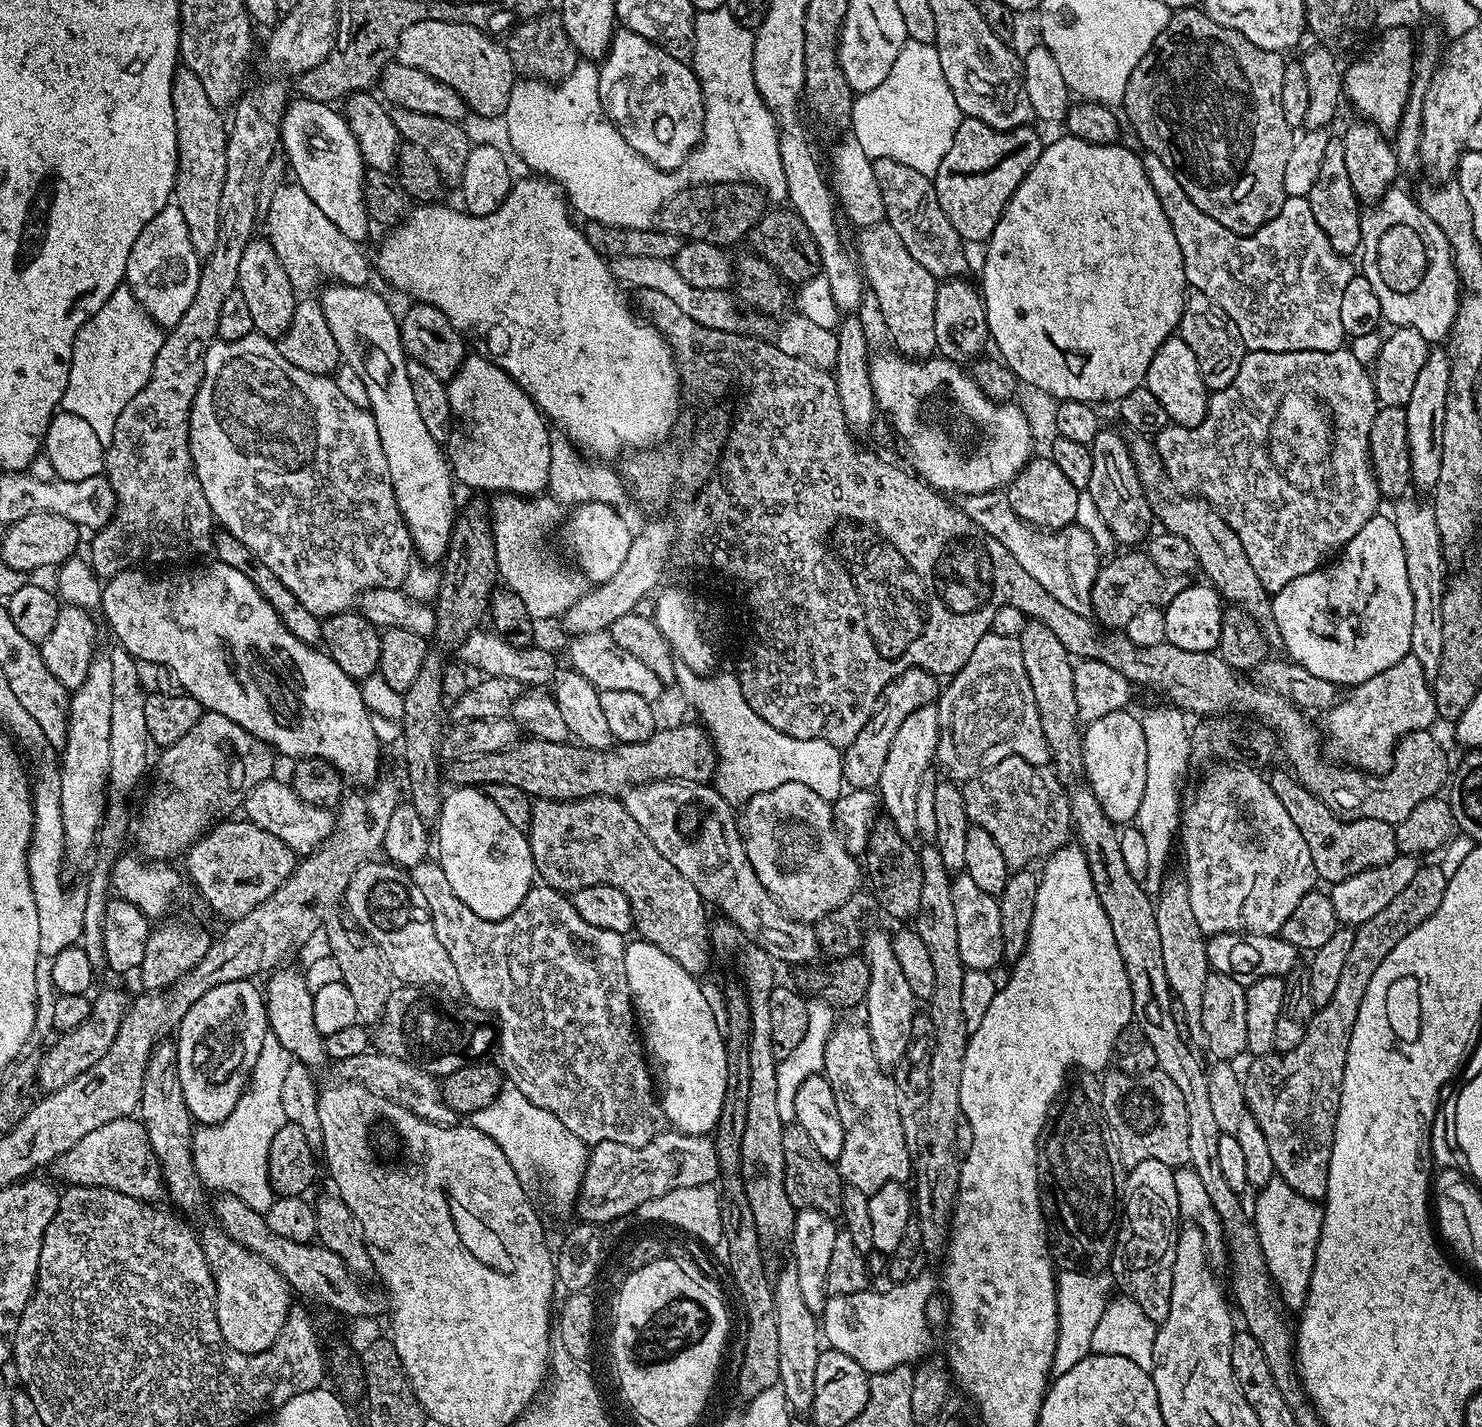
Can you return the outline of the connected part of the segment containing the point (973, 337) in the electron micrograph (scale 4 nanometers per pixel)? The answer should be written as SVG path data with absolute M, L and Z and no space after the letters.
M944 278L936 285L934 294L934 336L936 352L943 359L952 360L961 366L968 366L985 355L984 347L989 347L988 323L984 298L968 278Z

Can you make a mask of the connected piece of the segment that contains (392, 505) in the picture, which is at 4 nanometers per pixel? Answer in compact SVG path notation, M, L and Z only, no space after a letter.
M253 334L237 340L212 341L204 359L204 377L198 386L198 394L192 403L192 413L188 423L188 441L192 465L196 471L198 482L202 486L202 494L206 494L206 502L210 502L210 510L215 523L223 531L229 532L242 546L259 558L310 610L310 614L333 616L339 612L347 612L357 603L364 591L371 588L400 588L406 578L407 570L414 563L414 549L404 515L394 494L394 486L390 482L390 470L386 466L386 454L382 454L382 442L378 438L378 426L374 422L368 408L359 408L338 390L332 376L310 374L306 370L298 370L298 366L290 366L286 358L282 358L279 347L269 337Z

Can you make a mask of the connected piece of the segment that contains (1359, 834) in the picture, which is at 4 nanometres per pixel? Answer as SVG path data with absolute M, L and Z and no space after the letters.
M1291 771L1276 772L1270 776L1274 794L1286 806L1291 821L1306 838L1317 877L1327 885L1334 885L1364 869L1385 865L1399 855L1396 829L1393 825L1377 820L1340 820L1306 786L1302 786Z

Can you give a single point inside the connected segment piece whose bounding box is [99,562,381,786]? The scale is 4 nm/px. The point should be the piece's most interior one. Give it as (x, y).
(211, 627)

